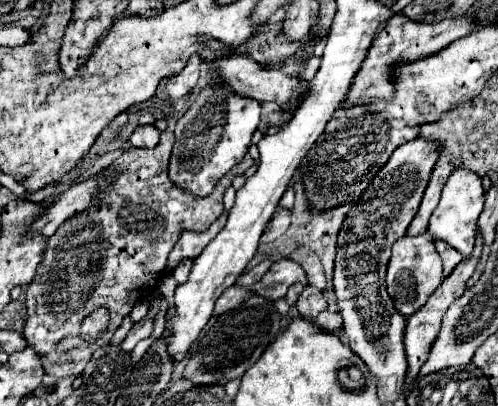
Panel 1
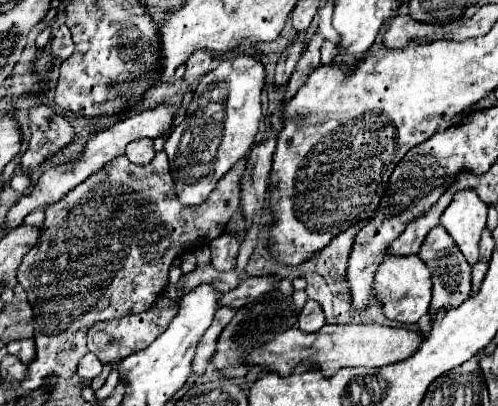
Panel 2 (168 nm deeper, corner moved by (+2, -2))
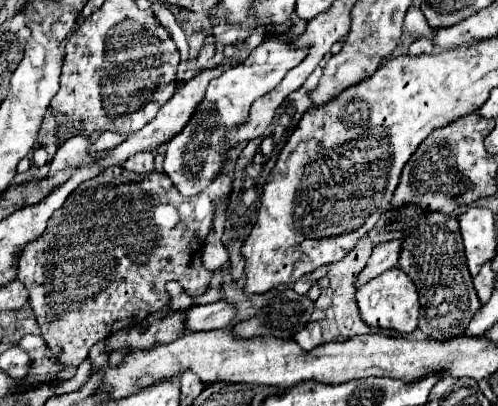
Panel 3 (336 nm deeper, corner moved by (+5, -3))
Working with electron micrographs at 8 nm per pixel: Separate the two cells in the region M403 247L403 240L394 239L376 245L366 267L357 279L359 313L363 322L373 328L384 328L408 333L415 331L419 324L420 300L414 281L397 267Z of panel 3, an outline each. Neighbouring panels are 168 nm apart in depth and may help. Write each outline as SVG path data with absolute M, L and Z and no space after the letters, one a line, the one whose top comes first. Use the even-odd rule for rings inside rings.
M394 239L376 245L371 257L368 258L366 267L357 279L357 286L362 286L362 284L375 279L387 269L396 267L399 263L402 247L403 240L401 239Z
M391 267L357 288L359 313L363 322L373 328L384 328L408 333L415 331L419 324L420 300L414 281L400 267Z

